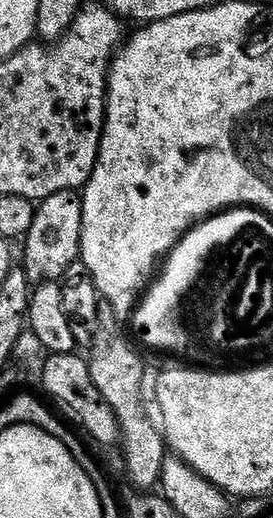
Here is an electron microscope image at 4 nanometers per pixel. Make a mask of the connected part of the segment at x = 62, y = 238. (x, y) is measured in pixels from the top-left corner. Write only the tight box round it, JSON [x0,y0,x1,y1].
[23,191,82,283]

